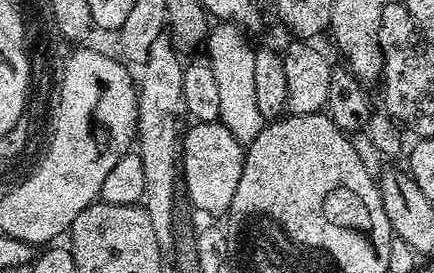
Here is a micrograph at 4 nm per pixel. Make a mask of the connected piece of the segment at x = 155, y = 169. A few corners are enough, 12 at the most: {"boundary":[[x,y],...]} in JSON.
{"boundary":[[153,48],[141,66],[136,154],[142,205],[173,228],[184,115],[179,54]]}

